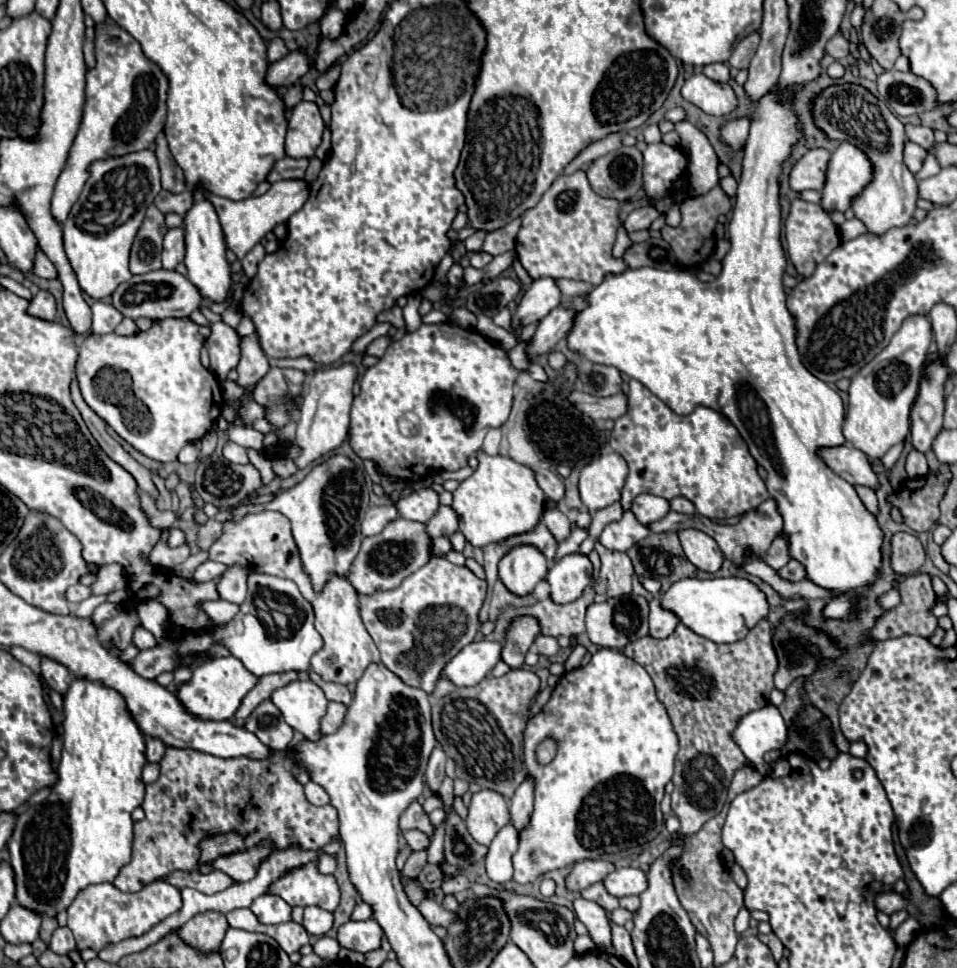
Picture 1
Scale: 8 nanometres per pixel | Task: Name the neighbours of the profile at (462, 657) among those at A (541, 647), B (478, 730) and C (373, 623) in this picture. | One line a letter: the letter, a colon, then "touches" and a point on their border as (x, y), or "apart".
A: apart
B: touches (475, 684)
C: touches (456, 654)

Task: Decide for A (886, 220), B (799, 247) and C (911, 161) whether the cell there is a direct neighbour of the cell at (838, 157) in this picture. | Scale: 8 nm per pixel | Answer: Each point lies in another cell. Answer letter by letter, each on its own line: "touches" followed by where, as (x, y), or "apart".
A: touches (870, 162)
B: touches (825, 208)
C: apart

